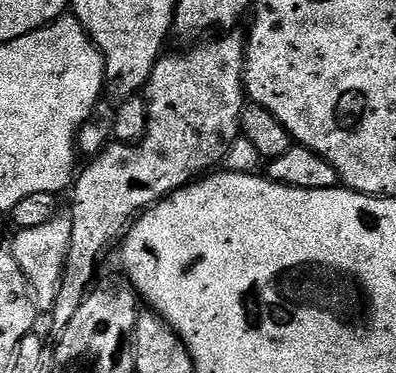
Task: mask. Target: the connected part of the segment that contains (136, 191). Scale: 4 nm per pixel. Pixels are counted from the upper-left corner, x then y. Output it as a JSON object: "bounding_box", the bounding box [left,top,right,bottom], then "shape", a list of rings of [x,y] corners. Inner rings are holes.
{"bounding_box":[52,31,248,330],"shape":[[[226,31],[219,37],[222,37],[219,41],[206,39],[193,47],[183,48],[186,49],[183,53],[167,52],[159,57],[144,90],[148,127],[141,141],[114,141],[107,144],[89,162],[90,166],[83,173],[81,170],[77,174],[72,185],[74,194],[70,197],[70,245],[66,249],[66,269],[60,274],[62,282],[52,314],[55,330],[64,330],[68,323],[72,323],[72,315],[80,311],[83,299],[95,284],[94,268],[97,267],[102,252],[125,234],[134,218],[150,206],[163,201],[174,190],[185,189],[215,167],[221,166],[225,162],[228,147],[232,147],[234,140],[240,136],[242,110],[248,101],[246,87],[242,83],[248,41],[238,31]]]}

